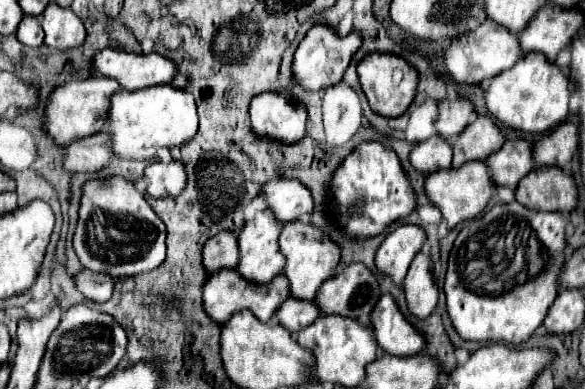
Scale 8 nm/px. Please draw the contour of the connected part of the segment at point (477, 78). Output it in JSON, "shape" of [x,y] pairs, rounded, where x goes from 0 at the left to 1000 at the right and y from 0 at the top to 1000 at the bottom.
{"shape":[[[831,51],[810,82],[786,87],[786,108],[773,113],[762,129],[759,149],[762,149],[762,180],[779,211],[821,216],[834,201],[875,175],[892,144],[896,144],[896,134],[889,129],[885,87],[875,87],[872,77],[862,77],[862,67],[855,67],[841,51]]]}

